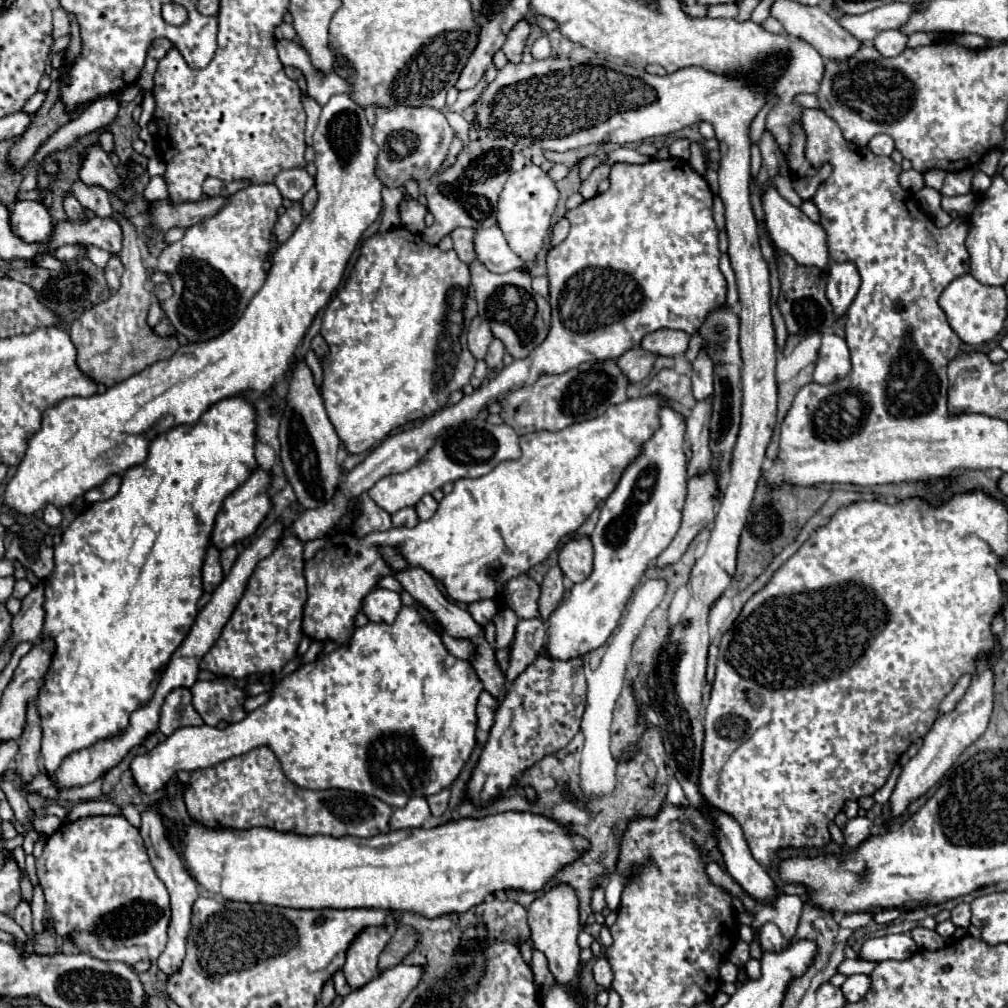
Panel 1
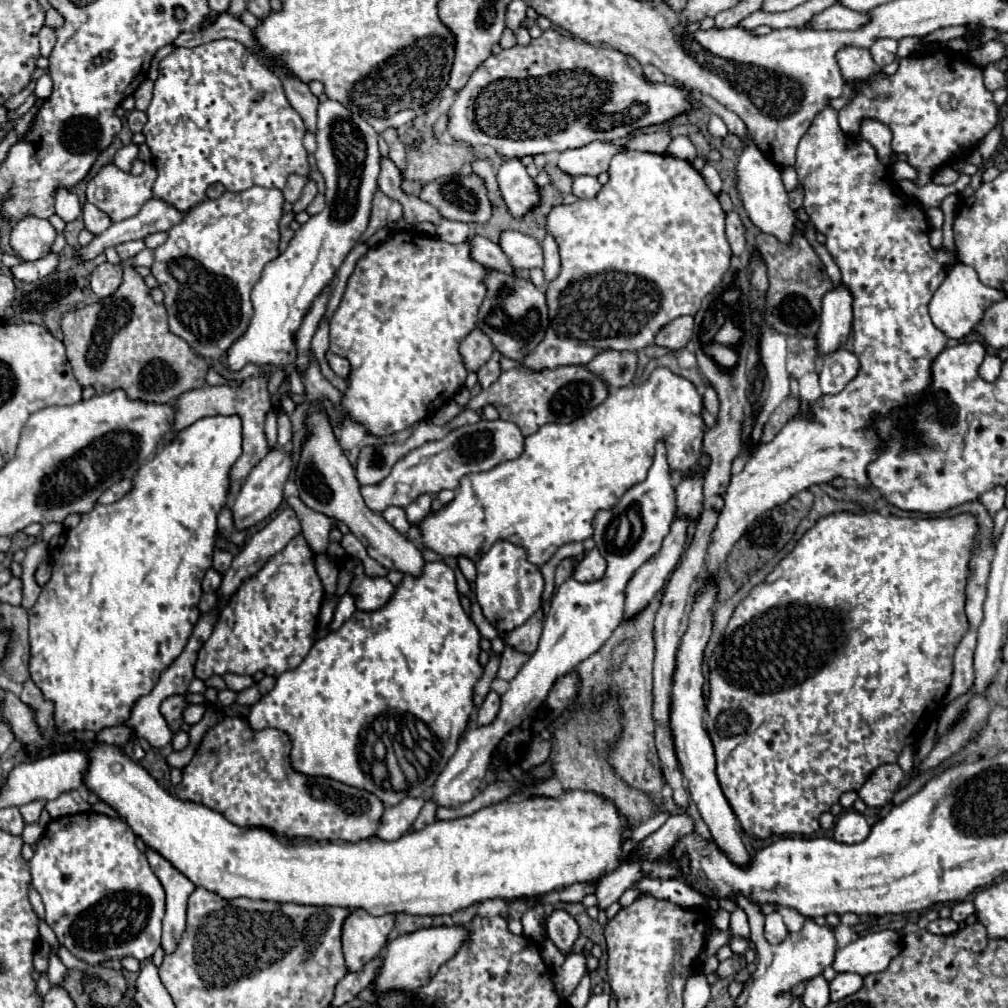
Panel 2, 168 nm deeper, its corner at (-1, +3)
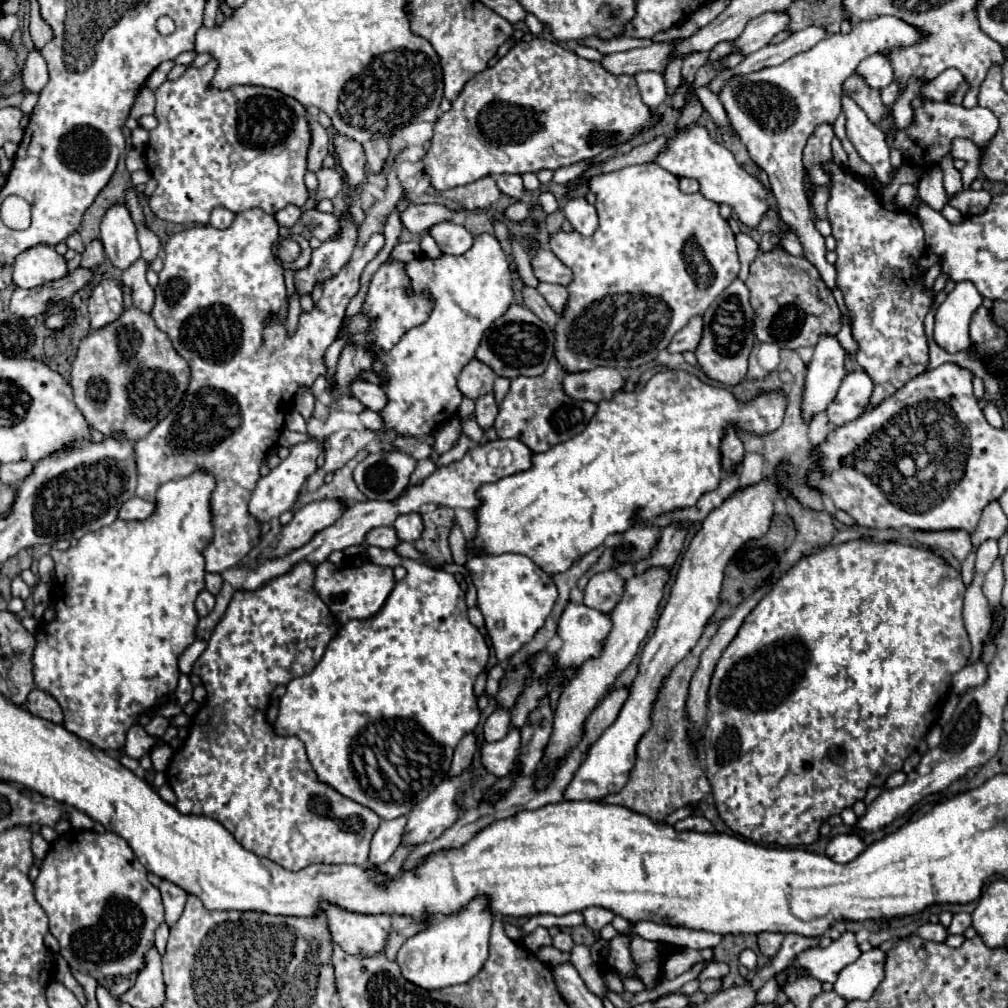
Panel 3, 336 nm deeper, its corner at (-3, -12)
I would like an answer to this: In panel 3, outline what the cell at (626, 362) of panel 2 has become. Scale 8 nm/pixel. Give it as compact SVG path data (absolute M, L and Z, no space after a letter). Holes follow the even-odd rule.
M596 367L590 371L576 371L576 373L566 373L562 377L562 391L572 397L572 399L584 399L592 403L600 403L602 399L610 399L614 393L622 391L624 387L624 377L618 369L614 367Z

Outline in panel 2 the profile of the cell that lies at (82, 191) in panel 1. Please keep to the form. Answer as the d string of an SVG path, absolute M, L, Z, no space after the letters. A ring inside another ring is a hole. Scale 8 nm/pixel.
M90 202L84 204L82 214L84 214L84 224L86 224L86 228L88 228L92 234L102 234L102 232L106 232L106 228L110 228L110 224L112 224L110 216L106 216L106 212L94 208L94 204L90 204Z

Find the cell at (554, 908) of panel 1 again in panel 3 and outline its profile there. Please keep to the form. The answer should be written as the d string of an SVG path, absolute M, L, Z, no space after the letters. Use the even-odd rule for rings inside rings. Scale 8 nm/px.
M560 931L560 933L552 939L552 945L554 945L558 951L570 951L570 949L574 947L574 941L572 941L572 937L570 937L568 933Z

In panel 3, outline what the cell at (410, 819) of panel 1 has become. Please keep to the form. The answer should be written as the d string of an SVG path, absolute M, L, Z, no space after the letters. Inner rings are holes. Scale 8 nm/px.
M398 817L392 821L382 821L378 831L372 837L370 843L370 855L368 861L370 865L382 865L390 859L390 855L396 851L396 847L402 841L402 833L406 827L406 817Z

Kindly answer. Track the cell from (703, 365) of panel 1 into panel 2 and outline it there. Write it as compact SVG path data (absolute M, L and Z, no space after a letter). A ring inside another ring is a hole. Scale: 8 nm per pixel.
M706 384L706 392L702 394L704 402L702 402L702 418L706 422L706 426L714 426L716 416L718 416L718 394L714 392L714 388L710 384Z

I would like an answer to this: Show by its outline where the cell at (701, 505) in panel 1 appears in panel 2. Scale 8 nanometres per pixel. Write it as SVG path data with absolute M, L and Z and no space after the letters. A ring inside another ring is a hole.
M676 516L672 522L670 534L664 538L660 552L656 552L648 562L644 562L630 584L626 586L626 608L624 616L630 618L638 614L658 590L662 590L666 578L674 572L686 544L686 530L694 520L686 520L686 516Z

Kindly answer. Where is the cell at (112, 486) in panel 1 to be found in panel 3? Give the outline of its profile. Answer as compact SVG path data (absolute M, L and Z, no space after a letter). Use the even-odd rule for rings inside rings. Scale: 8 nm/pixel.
M134 497L134 499L126 501L126 503L120 507L118 517L120 517L120 519L126 519L126 521L144 521L144 519L148 519L148 517L154 513L154 509L156 509L154 503L148 503L148 501L144 501L144 499Z

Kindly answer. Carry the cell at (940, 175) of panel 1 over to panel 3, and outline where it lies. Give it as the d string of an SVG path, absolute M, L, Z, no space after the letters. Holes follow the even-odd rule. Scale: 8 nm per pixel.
M962 191L956 197L950 199L950 205L956 207L962 215L980 215L980 211L986 211L992 195L988 191Z

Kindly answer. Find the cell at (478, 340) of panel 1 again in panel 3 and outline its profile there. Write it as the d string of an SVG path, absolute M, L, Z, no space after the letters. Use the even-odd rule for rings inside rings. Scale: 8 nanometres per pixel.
M472 359L460 373L458 377L458 389L464 397L468 399L478 399L480 395L486 395L486 393L492 393L492 385L494 385L494 379L496 379L496 373L480 363L478 359Z

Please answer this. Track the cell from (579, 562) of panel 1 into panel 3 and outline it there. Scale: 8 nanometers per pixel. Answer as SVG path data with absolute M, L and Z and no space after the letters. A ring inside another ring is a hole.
M602 571L590 577L584 589L584 605L610 613L624 595L624 579L614 571Z

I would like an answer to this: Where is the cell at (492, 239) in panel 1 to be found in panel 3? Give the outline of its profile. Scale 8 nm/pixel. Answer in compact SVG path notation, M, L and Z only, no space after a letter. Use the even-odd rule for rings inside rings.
M540 249L532 253L532 267L534 267L538 281L558 283L558 285L568 287L574 279L572 271L548 249Z

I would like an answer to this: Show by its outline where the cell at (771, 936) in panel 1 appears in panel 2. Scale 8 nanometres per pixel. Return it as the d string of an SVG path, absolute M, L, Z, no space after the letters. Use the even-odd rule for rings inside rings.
M772 912L772 914L766 916L766 928L764 930L766 930L764 932L766 940L770 944L780 944L788 936L788 930L786 930L786 926L782 922L782 916L778 912Z

